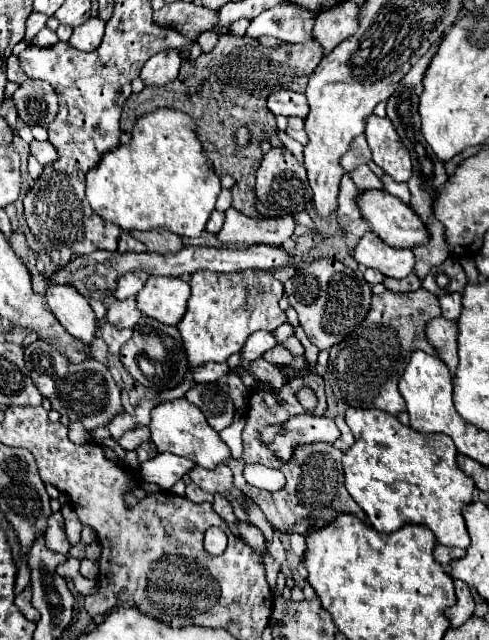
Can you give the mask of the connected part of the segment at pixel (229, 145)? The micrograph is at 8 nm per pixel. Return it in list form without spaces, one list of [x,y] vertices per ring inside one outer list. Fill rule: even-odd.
[[[221,35],[217,45],[213,47],[213,51],[209,53],[201,53],[197,57],[197,61],[187,61],[181,65],[179,77],[175,81],[171,81],[169,85],[161,85],[161,87],[145,87],[141,93],[131,93],[131,97],[125,101],[123,105],[123,113],[121,113],[121,143],[129,143],[131,139],[131,129],[137,117],[141,117],[143,113],[151,113],[155,109],[161,107],[179,107],[179,111],[189,113],[191,117],[197,119],[197,129],[199,129],[199,137],[203,141],[205,153],[215,169],[215,173],[219,177],[223,175],[233,175],[237,179],[235,187],[231,189],[233,193],[233,207],[237,211],[241,211],[243,215],[249,217],[259,217],[255,211],[255,171],[261,165],[263,153],[261,153],[261,141],[267,139],[273,147],[283,147],[281,139],[277,137],[277,129],[269,129],[269,109],[267,109],[267,97],[269,91],[281,91],[281,89],[289,89],[289,91],[297,91],[297,93],[305,93],[307,81],[313,73],[313,69],[319,65],[321,61],[321,45],[317,41],[307,41],[307,43],[299,43],[299,45],[291,45],[291,43],[283,43],[279,47],[263,47],[257,39],[251,39],[247,35],[237,37],[237,35]],[[237,127],[247,127],[253,135],[251,145],[237,151],[233,145],[233,135],[237,131]]]

